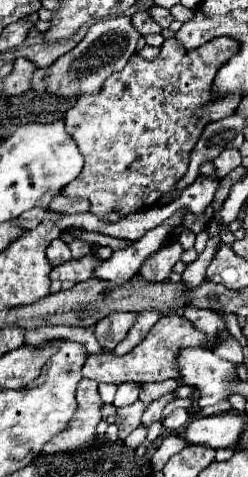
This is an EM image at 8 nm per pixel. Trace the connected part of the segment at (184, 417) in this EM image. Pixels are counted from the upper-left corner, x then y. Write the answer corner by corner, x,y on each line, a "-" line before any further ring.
178,408
178,410
174,410
168,418
164,418
164,420
162,420
162,424
164,424
164,428
168,428
168,430
180,430
188,420
190,420
188,410

